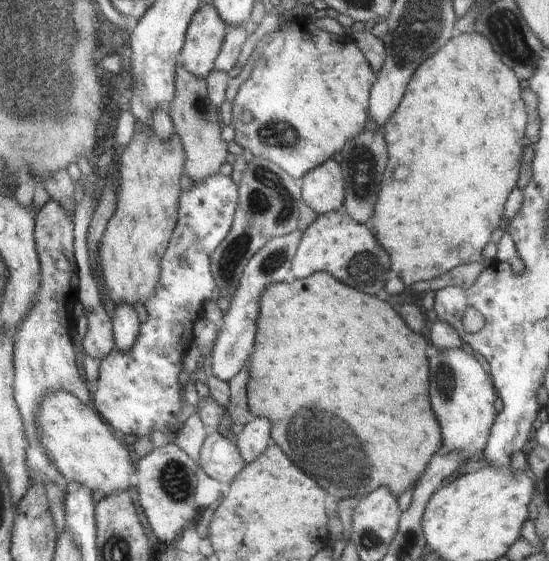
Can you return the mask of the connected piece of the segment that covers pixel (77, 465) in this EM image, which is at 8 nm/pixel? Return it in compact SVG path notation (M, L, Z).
M66 389L51 392L43 400L37 424L45 449L70 482L88 485L100 497L138 486L132 452L126 448L121 434L94 404L83 401Z

